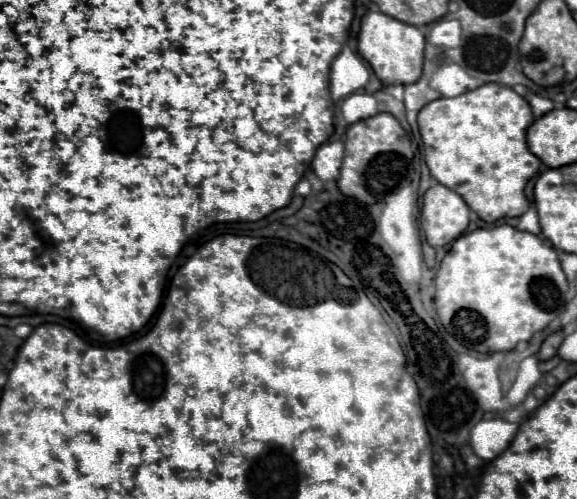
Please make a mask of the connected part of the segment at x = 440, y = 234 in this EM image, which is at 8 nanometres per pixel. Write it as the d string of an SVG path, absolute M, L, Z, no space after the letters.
M431 186L423 196L421 228L431 246L447 246L469 226L469 206L451 188Z

